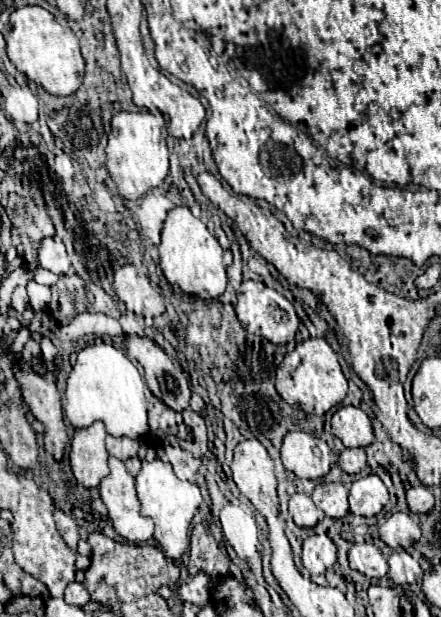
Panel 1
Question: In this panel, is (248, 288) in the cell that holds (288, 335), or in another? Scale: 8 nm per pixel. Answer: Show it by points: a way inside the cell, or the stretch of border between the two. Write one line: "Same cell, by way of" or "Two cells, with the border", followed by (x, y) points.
Same cell, by way of (278, 331)

